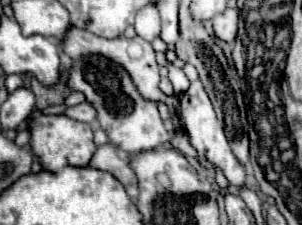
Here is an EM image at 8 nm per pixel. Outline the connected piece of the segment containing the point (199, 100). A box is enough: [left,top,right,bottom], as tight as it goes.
[176,80,246,188]

